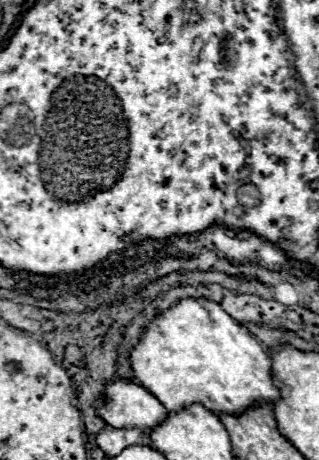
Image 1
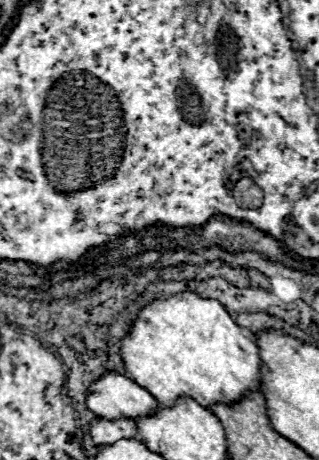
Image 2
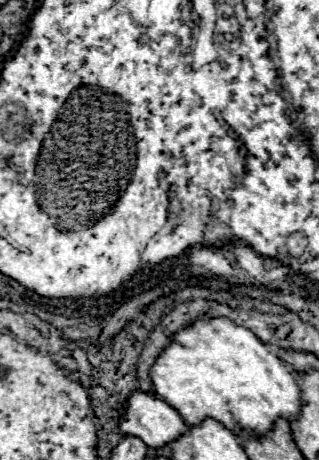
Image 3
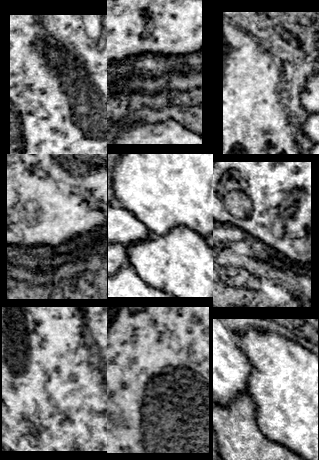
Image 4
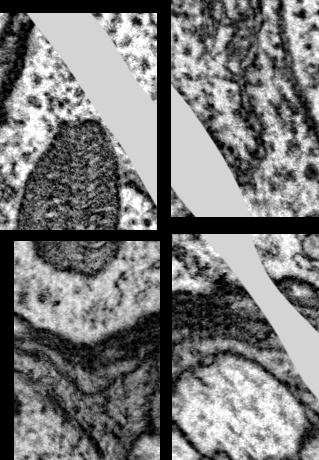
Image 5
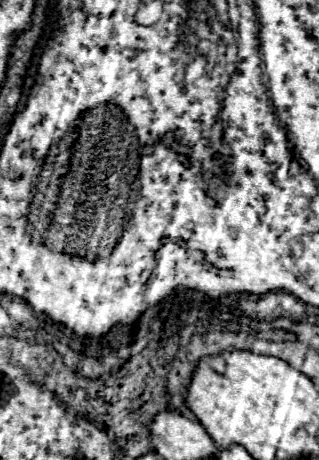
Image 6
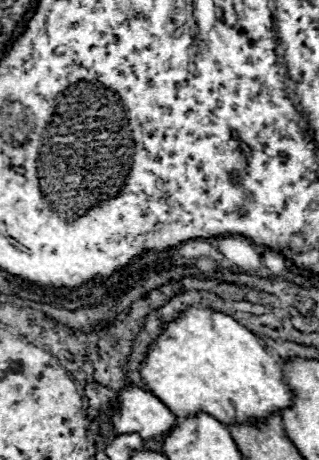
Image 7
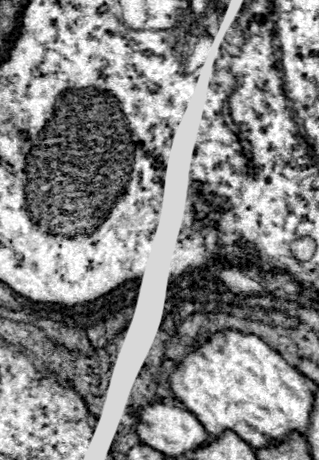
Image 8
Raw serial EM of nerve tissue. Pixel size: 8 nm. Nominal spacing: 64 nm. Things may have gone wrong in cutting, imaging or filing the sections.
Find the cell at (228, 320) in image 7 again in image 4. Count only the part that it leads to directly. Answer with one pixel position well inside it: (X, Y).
(174, 176)

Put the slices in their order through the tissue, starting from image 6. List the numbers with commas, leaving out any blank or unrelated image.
6, 5, 8, 3, 7, 1, 2, 4

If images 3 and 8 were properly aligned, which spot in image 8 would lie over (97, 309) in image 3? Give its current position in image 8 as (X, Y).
(84, 305)

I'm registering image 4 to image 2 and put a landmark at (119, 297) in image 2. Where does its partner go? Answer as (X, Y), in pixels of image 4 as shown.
(108, 133)

